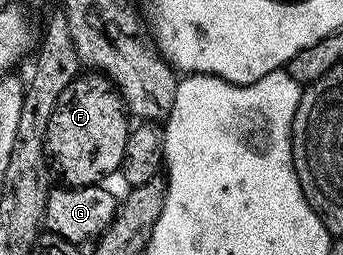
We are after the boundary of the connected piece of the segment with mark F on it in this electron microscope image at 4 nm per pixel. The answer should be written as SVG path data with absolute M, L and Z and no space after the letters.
M100 73L78 74L71 85L59 93L55 113L51 113L51 121L47 121L46 164L56 182L66 188L104 184L108 175L116 176L120 172L130 130L130 116L113 82Z

